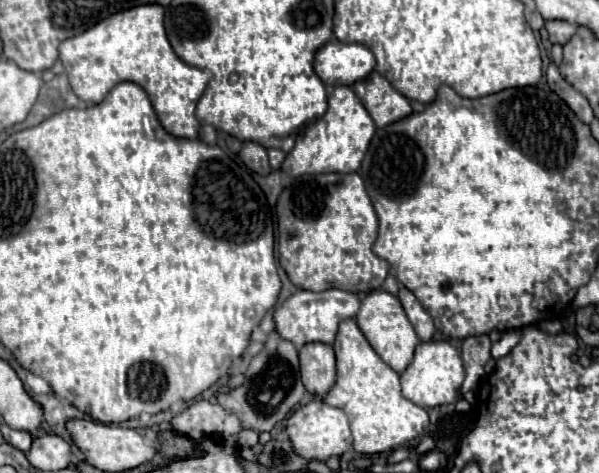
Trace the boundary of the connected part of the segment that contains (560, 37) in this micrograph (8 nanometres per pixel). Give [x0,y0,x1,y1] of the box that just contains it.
[546,20,576,44]

